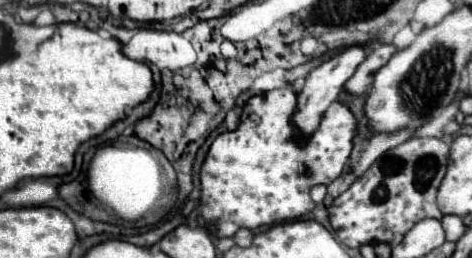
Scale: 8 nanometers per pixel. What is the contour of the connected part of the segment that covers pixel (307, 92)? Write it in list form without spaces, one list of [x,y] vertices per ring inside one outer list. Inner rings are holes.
[[[353,45],[353,47],[345,49],[343,53],[331,57],[329,61],[321,63],[317,69],[311,71],[311,75],[309,75],[307,81],[305,81],[305,87],[303,87],[301,93],[297,95],[297,107],[295,107],[295,113],[291,115],[291,123],[299,129],[301,139],[309,139],[309,137],[315,133],[315,129],[319,127],[319,123],[321,123],[321,119],[323,119],[323,113],[325,113],[327,107],[337,99],[337,95],[341,93],[345,81],[355,73],[357,65],[365,59],[367,49],[369,49],[369,47]]]

